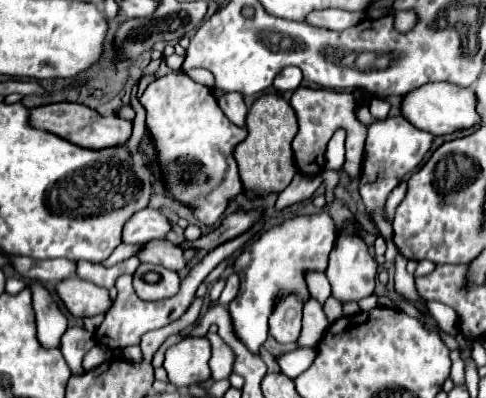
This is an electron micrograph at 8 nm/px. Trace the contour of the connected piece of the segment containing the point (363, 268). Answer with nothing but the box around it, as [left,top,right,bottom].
[325,234,379,304]

